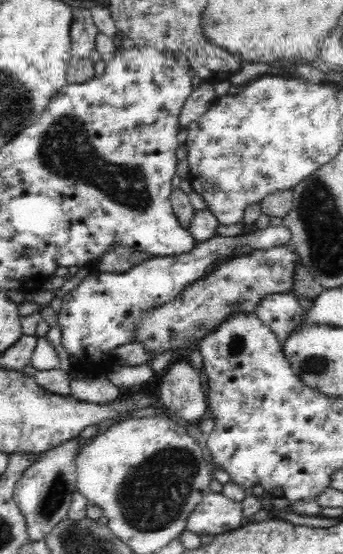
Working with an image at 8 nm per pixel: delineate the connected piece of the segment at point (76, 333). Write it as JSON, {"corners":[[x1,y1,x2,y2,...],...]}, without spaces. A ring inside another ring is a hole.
{"corners":[[266,227,264,230,256,230,252,234,241,234,236,236,218,237,214,236,194,245,192,250,177,255,165,257,146,257,144,262,129,268,123,273,98,273,89,272,78,284,63,296,57,304,58,325,62,331,62,346,70,359,76,359,75,366,84,374,110,374,114,365,115,358,112,354,121,348,124,344,134,343,137,336,137,325,144,318,144,314,148,310,156,310,162,304,168,304,172,300,176,300,184,288,192,286,194,282,198,282,202,278,202,274,206,274,208,266,212,266,218,260,228,260,233,257,234,252,240,248,252,248,252,250,270,250,276,246,286,246,291,244,290,231,285,227]]}

